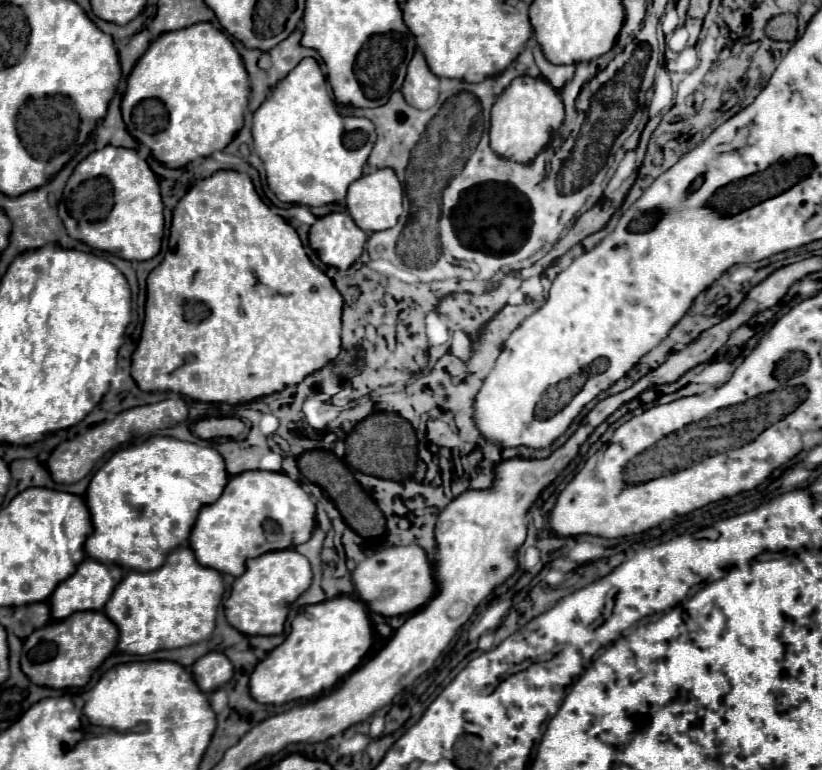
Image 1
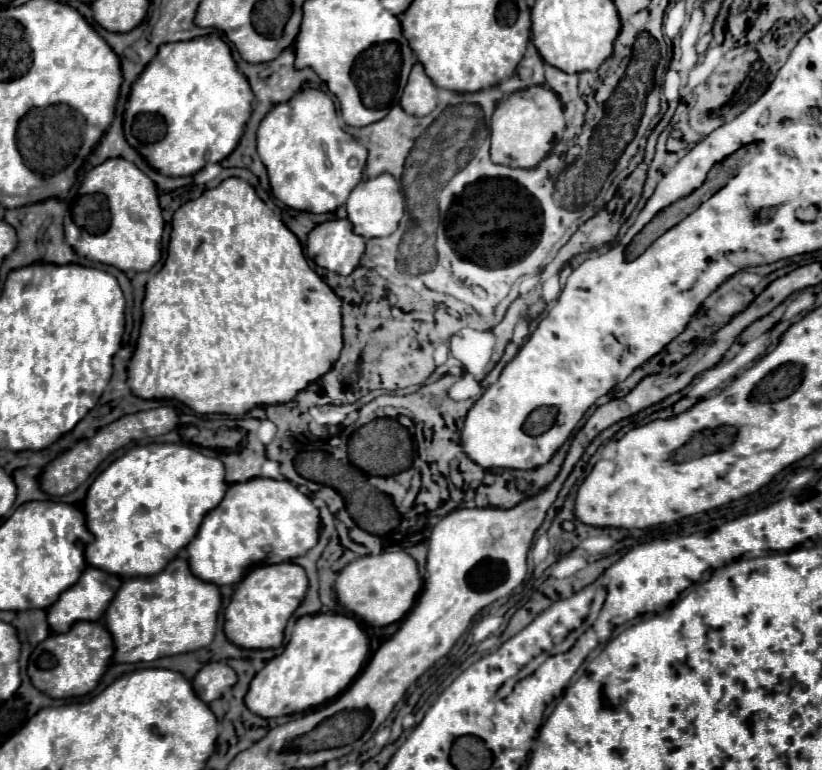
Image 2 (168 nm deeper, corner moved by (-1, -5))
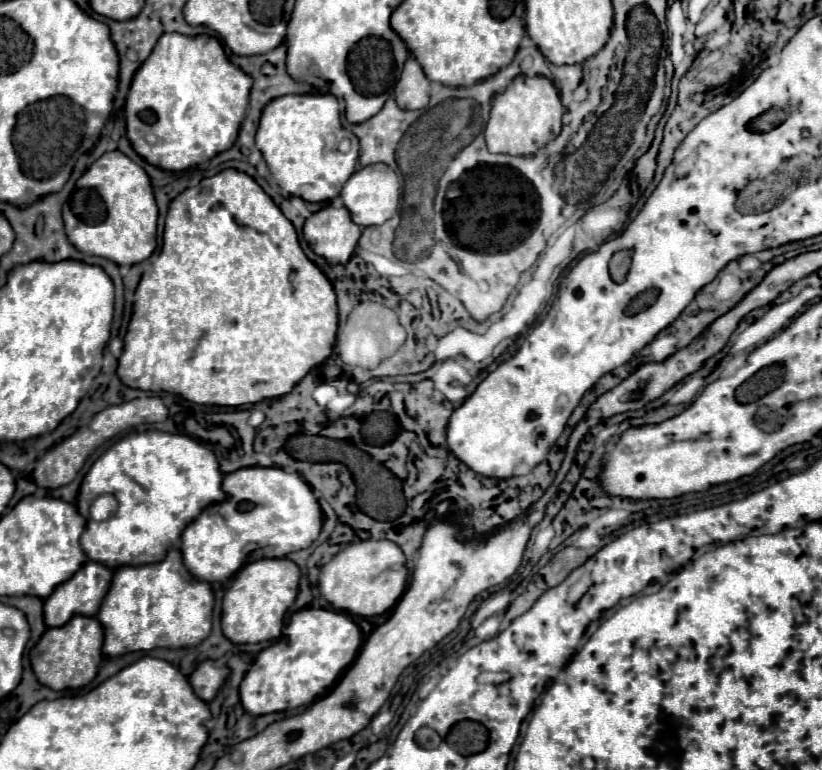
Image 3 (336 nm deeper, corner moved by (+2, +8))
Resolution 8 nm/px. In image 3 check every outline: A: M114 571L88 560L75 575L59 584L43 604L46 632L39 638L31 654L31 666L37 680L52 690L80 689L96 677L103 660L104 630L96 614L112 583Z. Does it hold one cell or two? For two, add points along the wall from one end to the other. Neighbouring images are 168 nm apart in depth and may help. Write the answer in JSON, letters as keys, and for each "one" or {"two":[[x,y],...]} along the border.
{"A":{"two":[[95,617],[93,615],[77,614],[73,615],[63,624],[47,627]]}}

